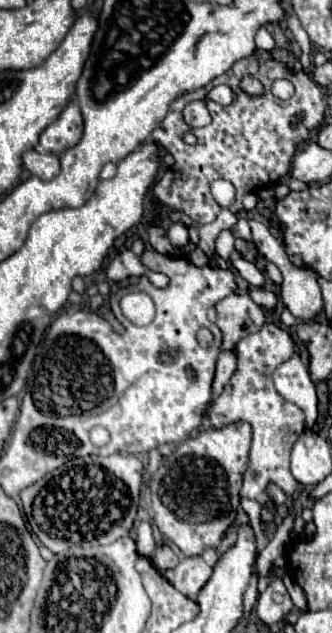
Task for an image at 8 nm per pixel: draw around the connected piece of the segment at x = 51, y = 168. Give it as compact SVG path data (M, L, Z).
M35 149L23 153L23 165L33 175L37 175L39 179L53 179L61 171L57 155L53 155L53 153L37 153Z

